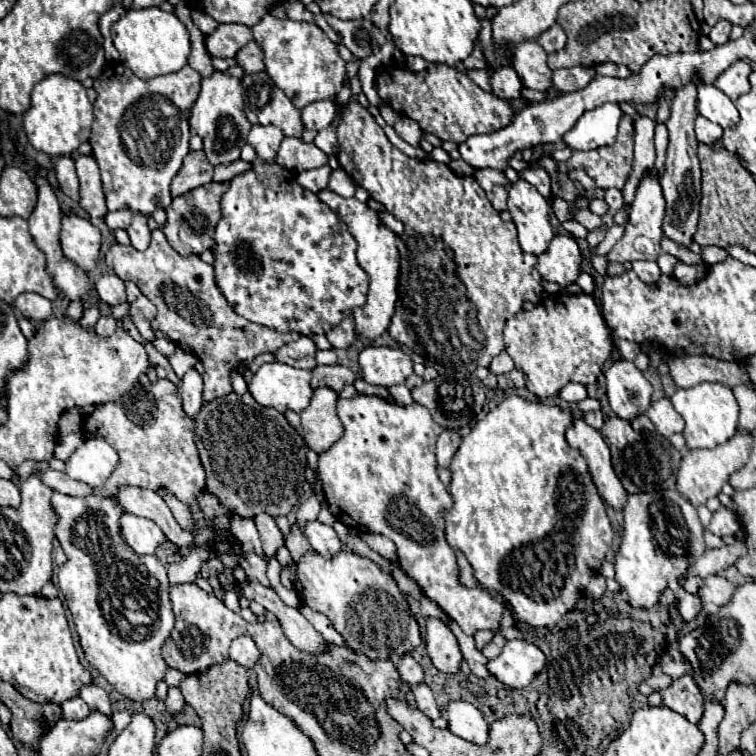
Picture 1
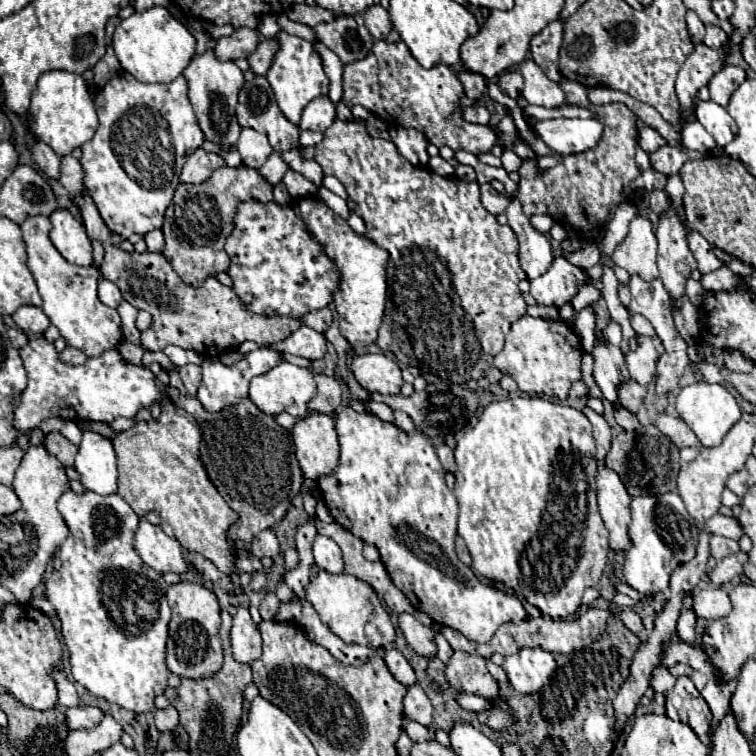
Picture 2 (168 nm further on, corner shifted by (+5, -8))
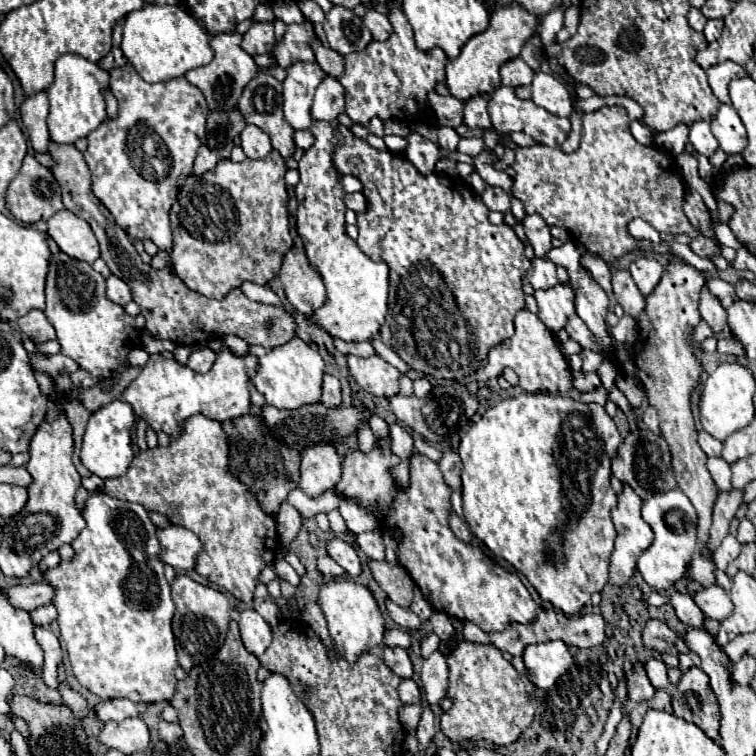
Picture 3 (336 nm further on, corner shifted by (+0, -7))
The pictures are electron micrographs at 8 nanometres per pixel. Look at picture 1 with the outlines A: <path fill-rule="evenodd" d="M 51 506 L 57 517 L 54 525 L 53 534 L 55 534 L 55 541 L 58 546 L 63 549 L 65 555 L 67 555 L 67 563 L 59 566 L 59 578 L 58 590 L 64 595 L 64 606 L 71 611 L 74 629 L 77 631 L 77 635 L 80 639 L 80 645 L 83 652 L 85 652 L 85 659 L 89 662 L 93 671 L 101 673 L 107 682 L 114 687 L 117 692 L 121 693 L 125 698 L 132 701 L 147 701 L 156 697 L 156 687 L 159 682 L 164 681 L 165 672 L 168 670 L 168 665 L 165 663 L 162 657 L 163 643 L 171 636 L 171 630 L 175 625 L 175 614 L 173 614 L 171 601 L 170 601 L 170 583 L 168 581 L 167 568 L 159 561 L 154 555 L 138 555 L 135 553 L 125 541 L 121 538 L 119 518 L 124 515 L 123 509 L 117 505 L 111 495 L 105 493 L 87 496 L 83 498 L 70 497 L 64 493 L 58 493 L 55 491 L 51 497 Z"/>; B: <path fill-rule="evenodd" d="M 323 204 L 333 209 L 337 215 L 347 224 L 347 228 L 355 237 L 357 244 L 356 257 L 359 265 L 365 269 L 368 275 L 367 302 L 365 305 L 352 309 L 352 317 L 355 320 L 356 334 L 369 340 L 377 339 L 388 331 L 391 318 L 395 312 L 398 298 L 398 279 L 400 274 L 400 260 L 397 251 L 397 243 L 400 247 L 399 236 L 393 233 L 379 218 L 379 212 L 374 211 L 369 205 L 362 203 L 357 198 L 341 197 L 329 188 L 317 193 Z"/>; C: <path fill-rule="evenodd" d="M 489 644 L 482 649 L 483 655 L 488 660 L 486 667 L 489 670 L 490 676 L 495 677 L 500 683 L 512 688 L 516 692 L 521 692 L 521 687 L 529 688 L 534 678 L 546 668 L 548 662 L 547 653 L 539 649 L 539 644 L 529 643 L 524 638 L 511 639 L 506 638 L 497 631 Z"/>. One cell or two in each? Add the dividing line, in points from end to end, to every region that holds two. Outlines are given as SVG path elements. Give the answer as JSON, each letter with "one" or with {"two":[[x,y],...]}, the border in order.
{"A":"one","B":"one","C":{"two":[[506,640],[500,651],[488,660]]}}

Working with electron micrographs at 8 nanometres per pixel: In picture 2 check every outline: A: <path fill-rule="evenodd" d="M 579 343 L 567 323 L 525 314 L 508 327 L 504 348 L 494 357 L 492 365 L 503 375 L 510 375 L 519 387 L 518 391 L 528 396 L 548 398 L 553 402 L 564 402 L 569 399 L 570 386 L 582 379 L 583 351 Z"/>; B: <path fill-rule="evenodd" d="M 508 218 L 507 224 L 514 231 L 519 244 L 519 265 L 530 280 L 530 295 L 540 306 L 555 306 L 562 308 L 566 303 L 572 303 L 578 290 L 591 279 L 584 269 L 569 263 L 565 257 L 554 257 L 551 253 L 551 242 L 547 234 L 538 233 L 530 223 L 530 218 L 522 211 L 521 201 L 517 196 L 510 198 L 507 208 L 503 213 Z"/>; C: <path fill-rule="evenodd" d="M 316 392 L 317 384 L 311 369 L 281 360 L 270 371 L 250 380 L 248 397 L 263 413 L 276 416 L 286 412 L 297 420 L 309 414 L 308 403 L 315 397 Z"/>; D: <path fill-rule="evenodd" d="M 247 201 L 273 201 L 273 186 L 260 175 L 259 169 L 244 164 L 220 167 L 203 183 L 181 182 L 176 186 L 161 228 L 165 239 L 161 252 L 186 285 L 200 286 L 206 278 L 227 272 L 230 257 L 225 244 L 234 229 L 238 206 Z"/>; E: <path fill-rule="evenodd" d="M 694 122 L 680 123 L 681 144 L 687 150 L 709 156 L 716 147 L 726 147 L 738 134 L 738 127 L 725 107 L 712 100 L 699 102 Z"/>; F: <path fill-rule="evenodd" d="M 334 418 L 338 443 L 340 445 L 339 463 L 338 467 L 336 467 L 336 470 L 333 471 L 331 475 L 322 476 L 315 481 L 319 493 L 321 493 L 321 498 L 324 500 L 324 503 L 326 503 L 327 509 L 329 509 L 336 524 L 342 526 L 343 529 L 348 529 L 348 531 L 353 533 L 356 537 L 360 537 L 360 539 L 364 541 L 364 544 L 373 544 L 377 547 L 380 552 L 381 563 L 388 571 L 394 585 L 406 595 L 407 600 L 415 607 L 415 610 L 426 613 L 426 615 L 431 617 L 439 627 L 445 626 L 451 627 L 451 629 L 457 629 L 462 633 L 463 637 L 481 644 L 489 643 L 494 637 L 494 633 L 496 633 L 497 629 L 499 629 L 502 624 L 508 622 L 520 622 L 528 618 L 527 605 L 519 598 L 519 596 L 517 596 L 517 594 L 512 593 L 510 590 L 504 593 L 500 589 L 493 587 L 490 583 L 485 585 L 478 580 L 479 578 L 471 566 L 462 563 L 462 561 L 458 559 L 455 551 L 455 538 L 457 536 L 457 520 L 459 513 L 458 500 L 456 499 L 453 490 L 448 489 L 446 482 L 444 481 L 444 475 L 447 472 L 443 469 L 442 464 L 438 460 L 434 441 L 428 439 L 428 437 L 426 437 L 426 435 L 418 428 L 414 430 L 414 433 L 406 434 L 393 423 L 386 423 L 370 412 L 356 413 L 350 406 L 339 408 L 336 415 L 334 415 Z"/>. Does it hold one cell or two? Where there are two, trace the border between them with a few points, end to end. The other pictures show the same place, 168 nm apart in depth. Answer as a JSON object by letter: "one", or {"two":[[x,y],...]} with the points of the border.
{"A":"one","B":{"two":[[555,257],[545,272],[530,280]]},"C":"one","D":"one","E":{"two":[[696,120],[707,132],[717,144]]},"F":"one"}

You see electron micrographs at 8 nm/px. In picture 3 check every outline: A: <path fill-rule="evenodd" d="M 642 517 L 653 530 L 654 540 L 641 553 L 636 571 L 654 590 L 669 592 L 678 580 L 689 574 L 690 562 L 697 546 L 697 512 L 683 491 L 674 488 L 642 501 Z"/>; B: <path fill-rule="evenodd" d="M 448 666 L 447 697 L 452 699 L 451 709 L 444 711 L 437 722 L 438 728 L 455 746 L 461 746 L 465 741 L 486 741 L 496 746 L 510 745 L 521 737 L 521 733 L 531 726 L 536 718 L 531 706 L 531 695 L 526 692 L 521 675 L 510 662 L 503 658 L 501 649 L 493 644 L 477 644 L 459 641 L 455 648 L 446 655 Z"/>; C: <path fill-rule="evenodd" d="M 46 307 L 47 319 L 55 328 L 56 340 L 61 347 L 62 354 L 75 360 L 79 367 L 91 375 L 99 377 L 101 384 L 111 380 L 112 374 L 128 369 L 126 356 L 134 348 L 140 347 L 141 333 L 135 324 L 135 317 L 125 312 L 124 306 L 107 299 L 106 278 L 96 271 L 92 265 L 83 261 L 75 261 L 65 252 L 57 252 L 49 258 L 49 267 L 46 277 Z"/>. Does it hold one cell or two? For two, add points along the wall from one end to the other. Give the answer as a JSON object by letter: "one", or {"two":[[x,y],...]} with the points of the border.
{"A":"one","B":"one","C":"one"}

